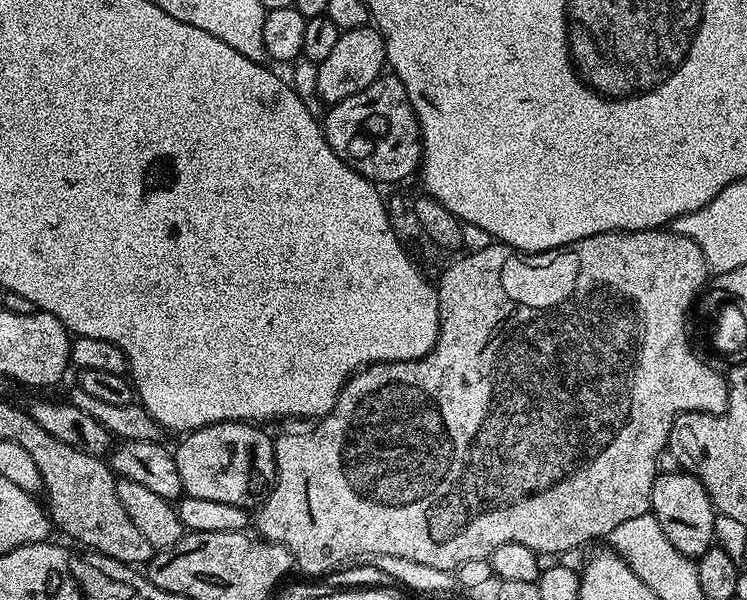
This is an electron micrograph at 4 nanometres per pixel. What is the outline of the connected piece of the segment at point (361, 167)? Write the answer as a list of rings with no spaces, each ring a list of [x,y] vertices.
[[[381,74],[366,90],[342,98],[322,116],[322,131],[330,150],[358,174],[377,186],[396,184],[415,173],[420,166],[422,145],[420,123],[406,98],[406,86],[398,77]]]

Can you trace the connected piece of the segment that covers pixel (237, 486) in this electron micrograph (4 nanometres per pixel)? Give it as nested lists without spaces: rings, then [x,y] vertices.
[[[227,420],[221,424],[211,424],[205,428],[196,428],[193,432],[187,433],[183,437],[184,440],[180,445],[175,445],[174,451],[176,454],[176,465],[178,466],[178,472],[184,483],[184,491],[189,496],[194,498],[207,498],[207,500],[213,502],[230,502],[230,506],[238,506],[239,508],[251,509],[253,506],[259,505],[263,501],[264,497],[268,495],[268,492],[272,489],[273,484],[276,482],[276,445],[273,437],[267,436],[263,432],[263,427],[257,426],[252,422],[241,422],[238,420]]]

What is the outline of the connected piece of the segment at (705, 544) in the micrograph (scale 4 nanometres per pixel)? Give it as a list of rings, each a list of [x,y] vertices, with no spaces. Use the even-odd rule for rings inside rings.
[[[691,471],[661,472],[657,475],[652,487],[651,515],[656,517],[658,526],[662,526],[662,534],[670,538],[674,550],[684,556],[699,558],[706,550],[713,547],[716,539],[715,522],[718,515],[712,506],[704,484]]]

